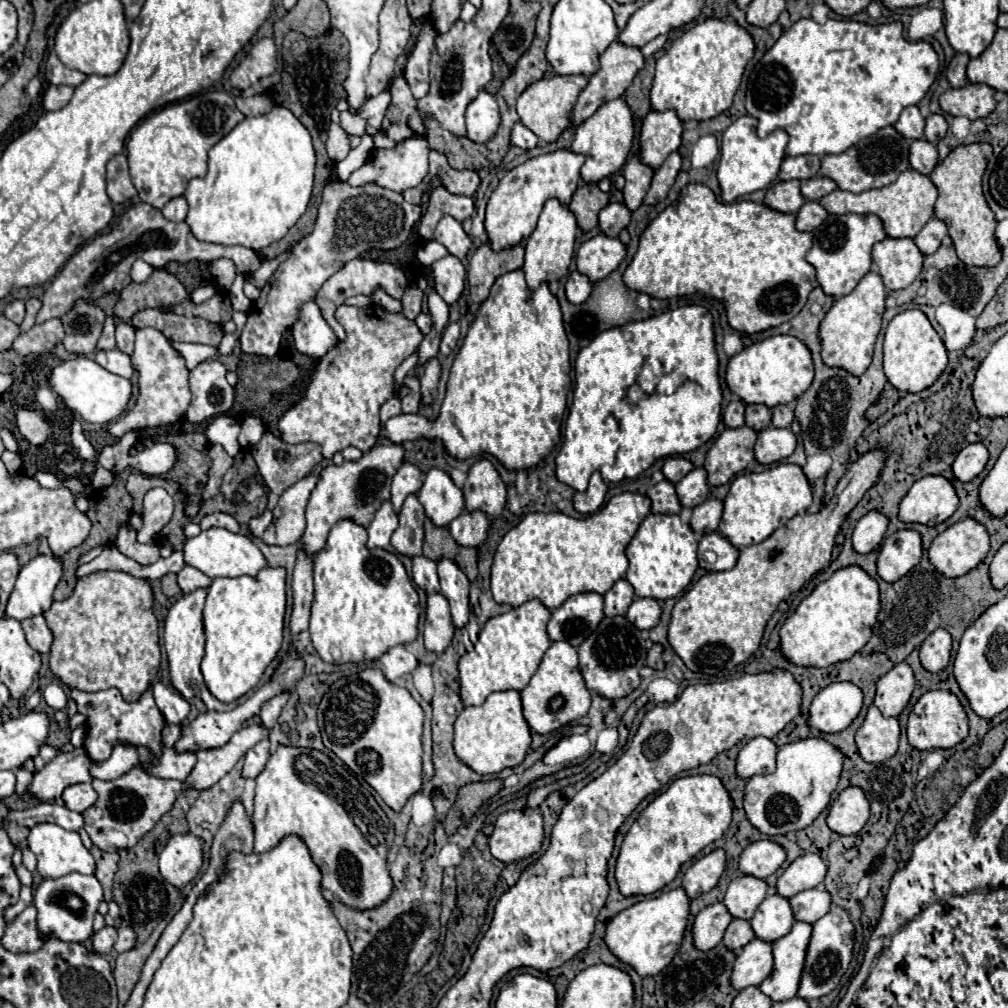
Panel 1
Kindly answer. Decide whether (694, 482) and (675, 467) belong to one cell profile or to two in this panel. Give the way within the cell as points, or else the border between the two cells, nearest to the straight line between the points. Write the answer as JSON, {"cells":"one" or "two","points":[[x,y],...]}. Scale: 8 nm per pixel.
{"cells":"two","points":[[675,485],[678,482],[680,482],[680,480],[682,480],[682,478],[684,478],[686,474],[689,474],[695,467]]}

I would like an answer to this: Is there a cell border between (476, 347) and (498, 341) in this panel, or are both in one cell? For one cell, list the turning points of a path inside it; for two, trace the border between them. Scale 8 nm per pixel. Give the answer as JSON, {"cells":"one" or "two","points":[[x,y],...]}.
{"cells":"one","points":[[499,342]]}

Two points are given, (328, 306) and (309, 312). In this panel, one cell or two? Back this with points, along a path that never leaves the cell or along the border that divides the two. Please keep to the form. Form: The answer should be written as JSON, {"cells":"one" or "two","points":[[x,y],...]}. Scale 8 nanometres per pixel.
{"cells":"two","points":[[315,299],[316,304],[322,309],[326,322],[328,322],[339,340]]}

